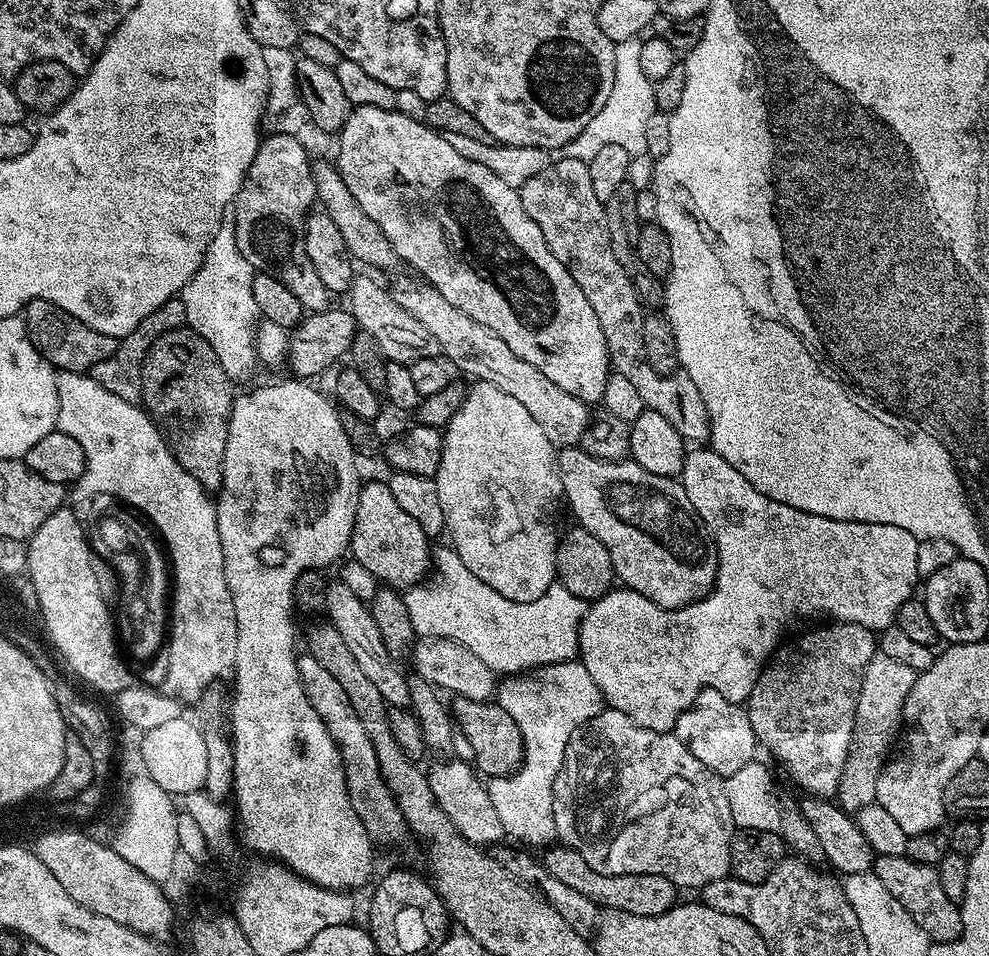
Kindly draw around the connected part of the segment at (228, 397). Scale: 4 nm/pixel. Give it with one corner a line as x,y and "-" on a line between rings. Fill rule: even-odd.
187,326
163,332
146,354
142,382
142,400
149,413
157,417
181,416
184,420
192,420
192,428
181,434
180,441
175,441
176,457
205,490
219,489
222,458
226,454
228,415
234,399
234,382
226,370
222,370
222,362
218,362
218,354
210,350
210,342

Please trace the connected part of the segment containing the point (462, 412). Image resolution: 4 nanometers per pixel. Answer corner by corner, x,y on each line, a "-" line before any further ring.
476,380
473,388
469,387
464,393
462,406
450,418
450,422
442,429
444,445
442,446
442,458
438,462
438,470
434,477
436,489
438,490
438,502
442,502
442,514
444,515
444,527
446,536
449,536
451,547
455,548
458,558
466,562
466,570
474,574
474,578
482,578
486,586
491,586
502,594
502,598
510,598
514,602
534,602
534,598
542,598
551,584
557,583
556,578
556,541
558,531
556,532
556,503
561,503
562,489
560,487
560,471
556,465
558,455
557,445
546,438
546,430
534,422
534,417
518,398
513,398
511,394
506,394
506,390
498,390
485,380

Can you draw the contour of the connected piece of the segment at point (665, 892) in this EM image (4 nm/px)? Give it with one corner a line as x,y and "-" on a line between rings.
552,846
542,856
542,863
546,870
564,882
571,889
578,890
583,897
594,902
600,910
613,908
622,910
626,914
638,914
639,916
657,916
666,914
675,908
678,903
678,889
674,882
662,878
658,874
598,874
584,861
582,854
567,846

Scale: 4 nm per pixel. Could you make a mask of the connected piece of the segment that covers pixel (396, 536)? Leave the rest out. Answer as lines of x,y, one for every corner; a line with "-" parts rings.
383,479
361,483
360,493
356,499
356,521
352,531
350,545
351,559
376,577
381,585
397,590
407,589
413,584
419,584
429,575
430,565
434,560
434,552
430,547
430,538
398,506
394,494
390,494
387,483

